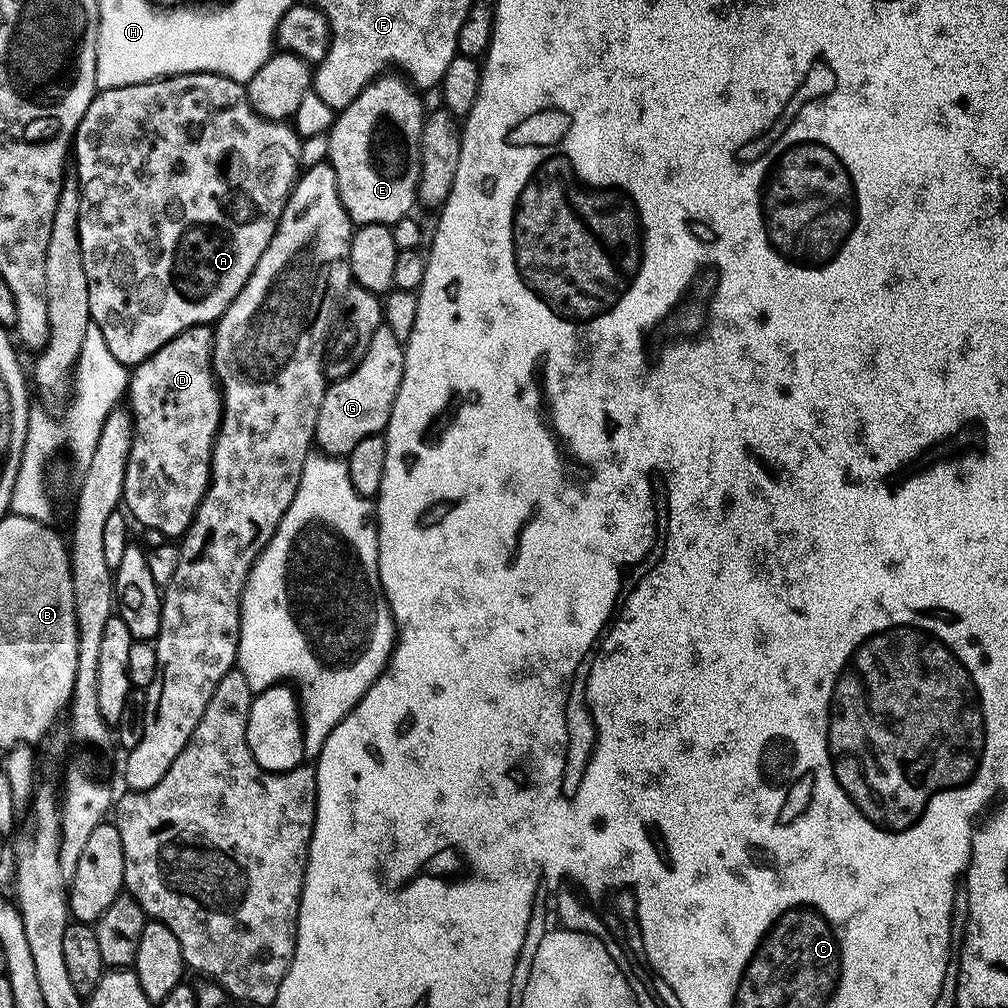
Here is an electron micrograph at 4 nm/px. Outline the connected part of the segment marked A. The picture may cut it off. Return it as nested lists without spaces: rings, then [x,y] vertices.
[[[182,72],[178,76],[162,76],[159,80],[97,91],[86,114],[82,114],[82,122],[78,122],[70,148],[74,153],[74,164],[76,160],[74,179],[80,188],[78,238],[82,250],[82,270],[86,270],[90,294],[91,323],[102,330],[102,338],[106,338],[106,346],[118,362],[125,366],[141,364],[150,358],[150,354],[166,346],[170,338],[188,328],[199,324],[211,325],[220,319],[242,286],[246,286],[250,274],[254,274],[254,266],[258,266],[258,258],[262,258],[262,250],[266,250],[266,246],[270,246],[270,238],[274,238],[282,210],[298,179],[301,139],[291,123],[259,116],[248,101],[247,87],[241,81],[219,76],[217,72]]]

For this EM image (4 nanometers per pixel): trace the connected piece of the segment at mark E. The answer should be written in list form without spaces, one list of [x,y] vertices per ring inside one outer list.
[[[381,74],[376,77],[375,80],[372,81],[371,84],[367,84],[365,88],[358,94],[358,98],[354,98],[354,102],[350,102],[350,106],[346,106],[345,108],[339,109],[338,115],[333,119],[332,128],[329,132],[326,133],[328,138],[328,158],[327,163],[332,165],[332,169],[334,170],[334,174],[338,178],[338,194],[342,198],[342,202],[344,203],[344,209],[348,211],[348,216],[352,219],[353,225],[359,226],[362,224],[386,224],[386,225],[394,225],[398,221],[400,221],[404,216],[409,215],[413,210],[412,207],[417,207],[418,197],[416,191],[418,190],[418,186],[420,185],[420,143],[422,142],[422,126],[424,125],[424,118],[426,115],[426,107],[424,108],[424,104],[420,101],[421,93],[417,91],[415,87],[403,75],[395,74],[396,76],[388,76],[389,74]]]

